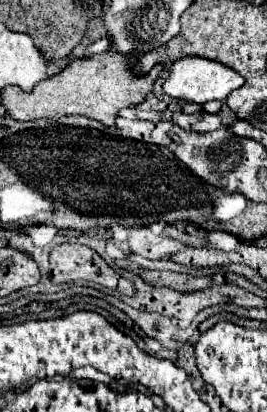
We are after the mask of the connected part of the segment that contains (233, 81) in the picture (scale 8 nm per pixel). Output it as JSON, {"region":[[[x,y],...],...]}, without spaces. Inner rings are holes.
{"region":[[[188,55],[188,57],[182,57],[182,59],[172,63],[168,79],[164,81],[162,87],[164,87],[164,93],[174,97],[174,99],[184,99],[184,101],[190,101],[190,103],[202,103],[204,105],[212,99],[224,101],[234,89],[240,89],[242,85],[244,85],[244,79],[234,69],[230,69],[226,65],[220,65],[218,61]]]}

